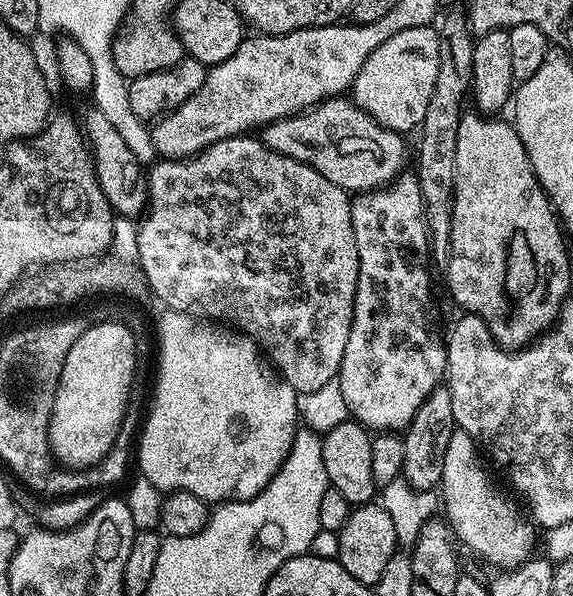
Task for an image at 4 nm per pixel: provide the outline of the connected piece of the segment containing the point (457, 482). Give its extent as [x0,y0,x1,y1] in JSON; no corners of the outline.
[439,430,539,570]

